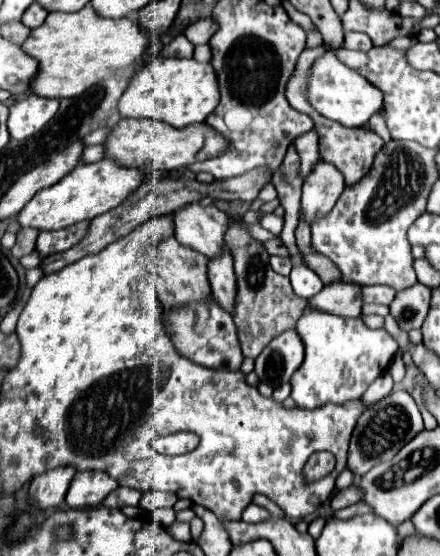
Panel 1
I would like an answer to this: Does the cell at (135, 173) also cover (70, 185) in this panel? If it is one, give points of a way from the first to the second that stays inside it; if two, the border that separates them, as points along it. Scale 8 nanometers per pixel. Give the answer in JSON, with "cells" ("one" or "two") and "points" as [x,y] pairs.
{"cells":"one","points":[[120,180]]}

